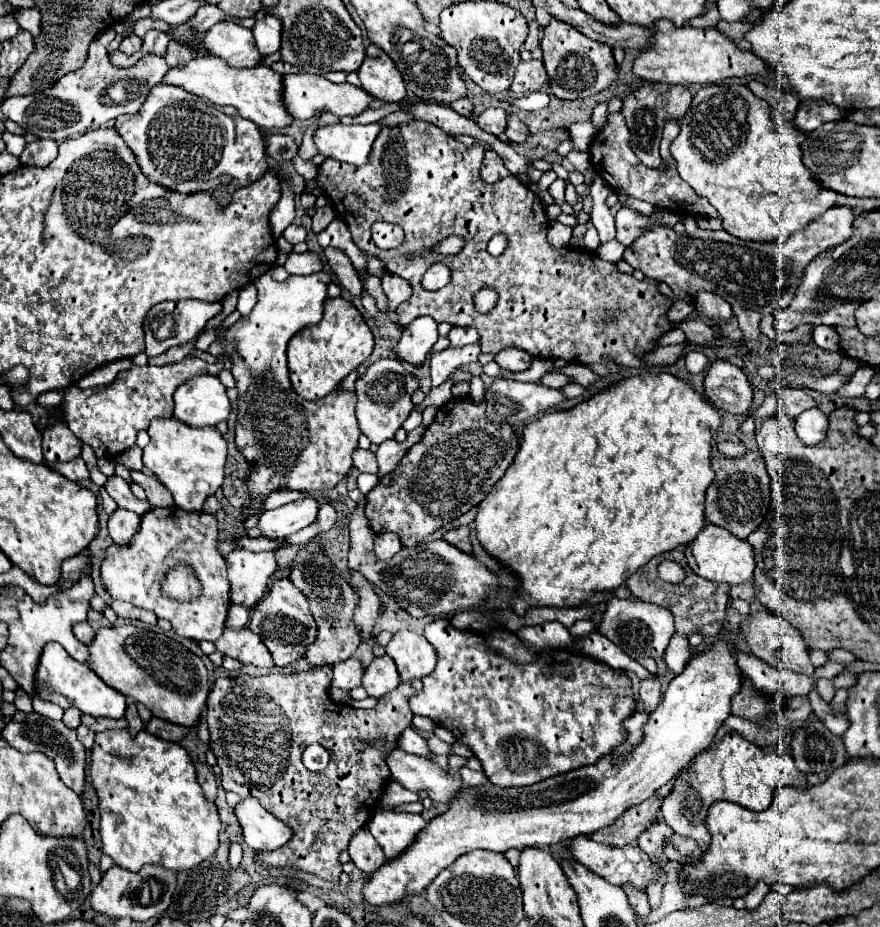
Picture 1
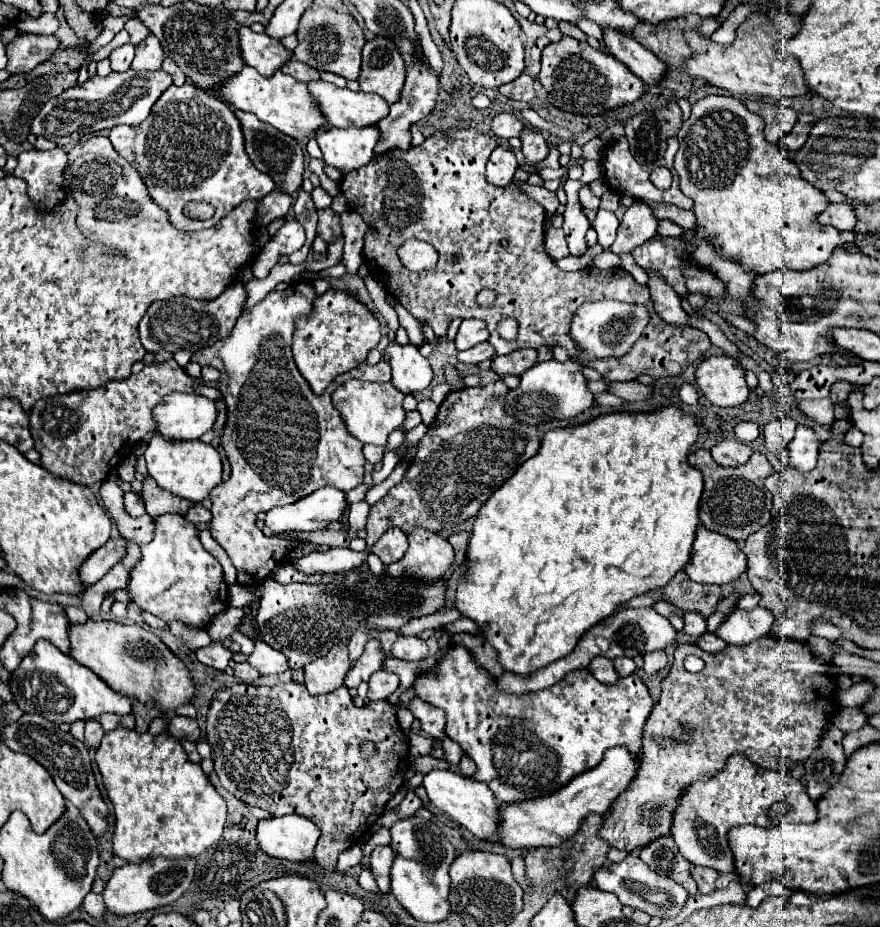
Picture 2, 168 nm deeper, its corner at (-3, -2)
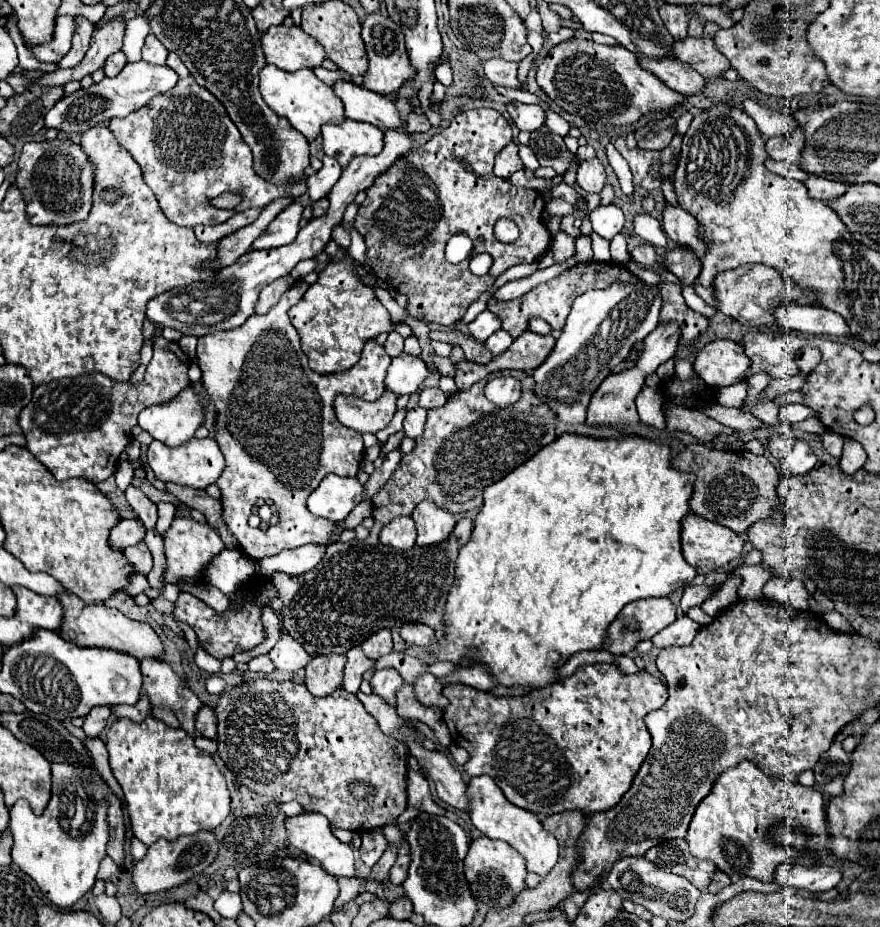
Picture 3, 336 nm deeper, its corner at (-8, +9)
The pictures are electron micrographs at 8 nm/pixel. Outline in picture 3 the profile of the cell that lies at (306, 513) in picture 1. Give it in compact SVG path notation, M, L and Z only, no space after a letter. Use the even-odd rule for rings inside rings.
M330 473L310 493L306 505L308 511L316 517L340 523L362 501L362 493L364 487L358 483L356 477L340 477Z

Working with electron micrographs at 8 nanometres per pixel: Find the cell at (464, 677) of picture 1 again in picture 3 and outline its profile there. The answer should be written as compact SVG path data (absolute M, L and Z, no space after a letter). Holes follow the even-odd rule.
M596 663L596 665L580 665L572 677L564 679L564 681L556 681L544 689L536 689L536 695L524 695L524 697L494 697L492 693L486 693L486 691L478 691L474 687L464 687L464 685L458 685L458 683L450 683L450 685L444 685L442 693L448 697L450 705L444 709L444 721L450 729L450 737L452 737L452 743L454 745L460 745L464 747L468 753L470 753L470 761L464 765L464 771L470 775L470 777L476 777L476 775L490 775L496 785L502 789L502 793L506 795L506 799L530 813L536 813L540 817L548 817L548 815L554 815L554 813L562 813L562 811L570 811L570 809L580 809L584 811L586 815L590 813L596 813L596 811L606 811L610 807L614 807L620 797L624 795L624 791L628 791L636 771L640 769L640 763L644 763L648 751L650 751L650 733L644 725L644 717L646 713L650 713L652 709L660 709L664 703L666 703L666 697L668 697L668 691L666 691L666 685L650 675L648 671L638 671L634 675L624 675L620 673L614 665L608 665L608 663Z

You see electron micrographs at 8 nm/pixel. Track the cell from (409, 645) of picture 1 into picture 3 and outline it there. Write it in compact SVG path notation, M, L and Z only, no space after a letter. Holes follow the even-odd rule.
M414 623L414 625L404 625L400 629L400 637L410 645L424 645L426 647L434 639L434 631L432 631L432 627L424 625L424 623Z

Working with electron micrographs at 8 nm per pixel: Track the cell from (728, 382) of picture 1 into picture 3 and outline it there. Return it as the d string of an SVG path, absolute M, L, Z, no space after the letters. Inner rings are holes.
M718 339L708 343L694 361L696 375L714 389L730 387L734 383L746 381L746 373L750 369L750 359L744 353L740 343Z

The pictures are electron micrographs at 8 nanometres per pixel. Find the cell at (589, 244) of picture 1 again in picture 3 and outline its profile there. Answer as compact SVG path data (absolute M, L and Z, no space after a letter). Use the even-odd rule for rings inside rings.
M595 232L591 234L593 261L608 262L611 260L609 252L610 241L600 237Z

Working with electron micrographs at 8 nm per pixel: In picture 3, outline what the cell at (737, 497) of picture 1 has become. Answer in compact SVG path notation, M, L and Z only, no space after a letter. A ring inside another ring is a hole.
M692 443L674 457L672 465L680 471L692 469L698 477L690 499L690 511L720 523L734 533L744 533L752 523L768 519L778 503L778 471L764 455L754 455L750 451L722 451L712 445Z

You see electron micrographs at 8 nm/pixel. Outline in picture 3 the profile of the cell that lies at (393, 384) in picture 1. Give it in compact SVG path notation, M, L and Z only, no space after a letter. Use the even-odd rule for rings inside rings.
M386 389L376 401L364 401L356 395L338 395L334 411L342 425L358 433L378 433L392 421L396 413L396 399L396 393L390 389Z

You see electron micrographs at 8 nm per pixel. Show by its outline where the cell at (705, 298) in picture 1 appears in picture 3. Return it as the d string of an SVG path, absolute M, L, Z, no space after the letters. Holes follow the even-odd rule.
M666 205L662 229L678 247L688 247L698 259L706 257L708 245L700 237L700 225L698 225L696 217L688 215L688 211L684 211L682 207Z

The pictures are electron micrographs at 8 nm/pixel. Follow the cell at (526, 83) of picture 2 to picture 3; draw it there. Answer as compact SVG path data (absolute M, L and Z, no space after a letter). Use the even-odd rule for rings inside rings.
M490 59L484 63L484 73L494 85L522 89L522 83L518 81L518 63L508 63L502 59Z

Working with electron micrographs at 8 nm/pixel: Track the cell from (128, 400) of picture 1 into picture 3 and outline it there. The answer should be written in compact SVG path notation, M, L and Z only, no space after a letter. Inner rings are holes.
M160 335L154 343L154 357L146 367L144 379L140 383L118 383L104 375L80 375L76 379L58 379L36 387L32 401L20 413L20 427L28 441L26 449L40 463L44 463L58 481L72 477L86 477L92 483L104 481L114 475L120 453L132 441L132 429L138 425L138 413L144 407L160 403L164 399L162 395L176 395L176 391L182 391L188 385L188 363L174 353L174 343L166 345L166 339Z

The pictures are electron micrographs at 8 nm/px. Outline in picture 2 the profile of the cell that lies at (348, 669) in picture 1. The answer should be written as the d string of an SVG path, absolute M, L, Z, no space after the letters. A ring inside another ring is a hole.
M369 638L361 658L357 660L357 664L347 672L347 678L345 678L345 686L349 688L357 688L361 682L367 682L369 676L373 672L377 672L379 668L383 668L383 662L385 662L387 654L383 652L381 648L381 642L375 640L375 638Z

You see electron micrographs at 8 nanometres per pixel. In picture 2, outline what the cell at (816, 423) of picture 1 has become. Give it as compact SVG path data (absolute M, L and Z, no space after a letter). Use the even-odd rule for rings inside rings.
M797 426L795 438L789 444L789 466L797 468L799 472L809 472L817 464L819 454L819 440L815 430L807 426Z

